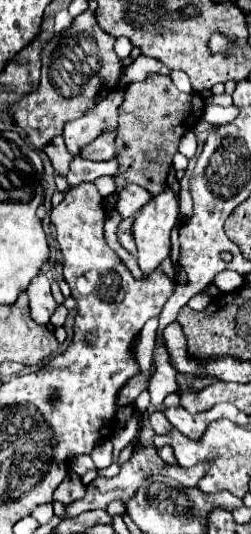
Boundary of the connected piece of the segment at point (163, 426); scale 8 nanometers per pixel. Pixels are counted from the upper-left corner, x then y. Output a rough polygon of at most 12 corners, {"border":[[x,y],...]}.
{"border":[[162,411],[150,413],[156,433],[168,433],[172,425]]}

